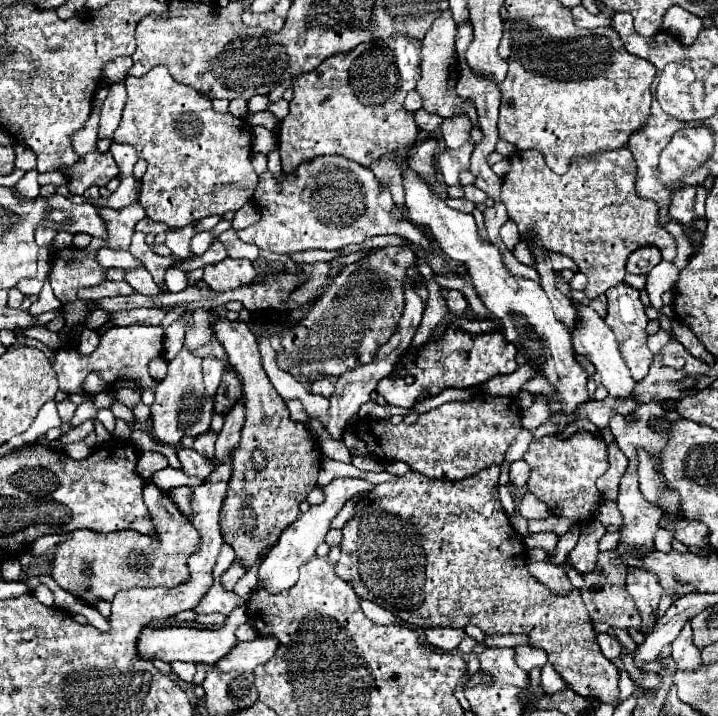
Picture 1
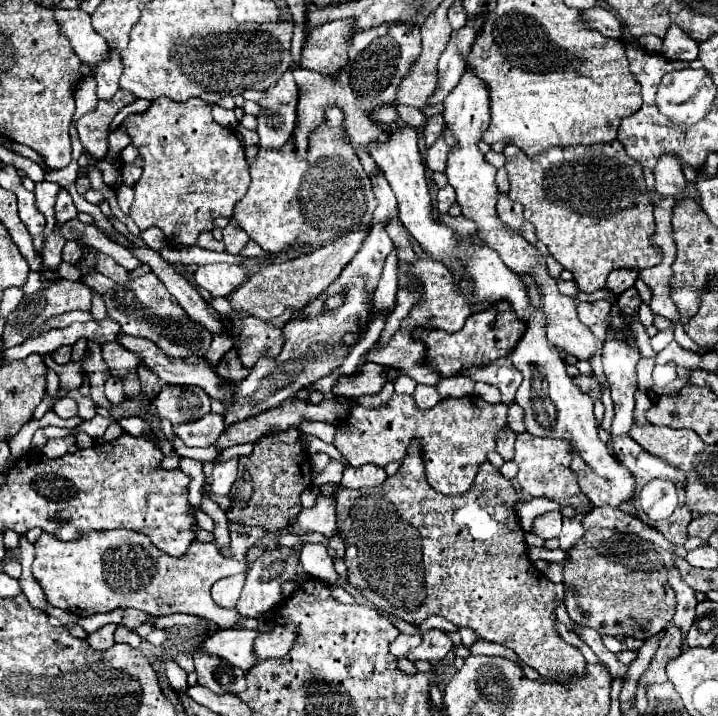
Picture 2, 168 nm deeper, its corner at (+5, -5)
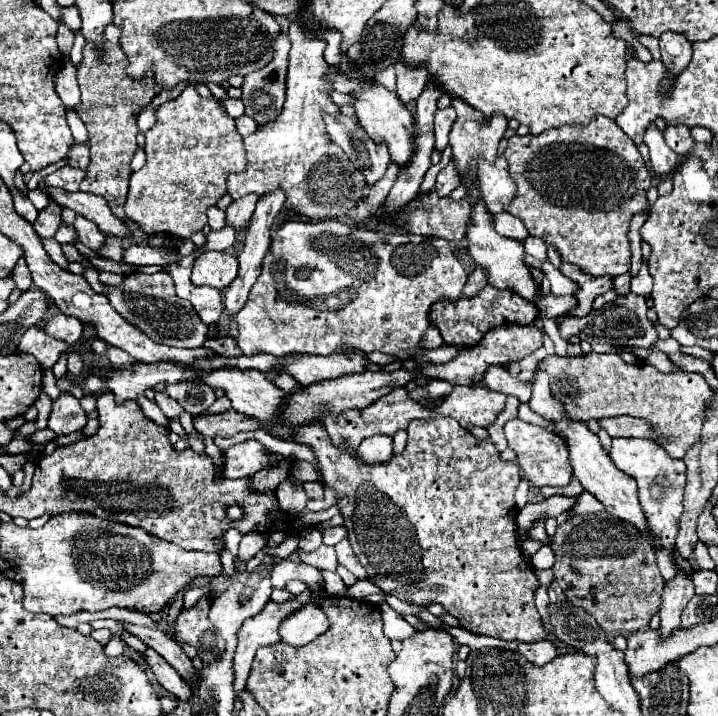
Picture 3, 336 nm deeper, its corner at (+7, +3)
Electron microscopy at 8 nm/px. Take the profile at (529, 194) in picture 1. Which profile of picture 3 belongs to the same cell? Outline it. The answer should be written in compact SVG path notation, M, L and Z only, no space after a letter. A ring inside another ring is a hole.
M594 116L588 124L582 124L582 126L560 126L560 128L554 128L554 130L546 130L546 132L542 132L542 134L538 134L538 136L518 136L518 134L516 134L516 136L508 138L508 148L506 148L504 156L506 156L506 160L510 160L510 176L514 178L516 186L518 186L516 196L514 196L514 202L510 202L510 206L506 206L506 212L510 212L512 216L520 218L532 236L538 236L538 238L542 238L546 244L556 246L558 252L560 252L560 256L562 256L562 262L576 264L582 272L586 272L586 274L590 274L590 276L612 276L612 278L614 278L614 276L620 276L620 274L624 274L624 272L630 270L628 226L630 226L632 214L634 214L636 210L642 210L642 208L646 206L646 190L648 190L650 184L652 184L652 172L648 170L646 162L642 160L642 156L640 156L640 152L638 152L638 146L622 132L620 126L616 126L614 120L610 120L610 118L606 118L606 116ZM624 160L628 160L628 166L626 166ZM624 172L626 172L626 182L624 182L624 186L628 186L628 188L622 188L620 192L612 192L610 184L618 184L620 178L624 176ZM628 176L630 176L630 178L628 178ZM598 178L600 178L600 180L598 180ZM606 180L608 180L606 188L598 190L598 186L600 186L600 184L604 186ZM626 202L628 202L628 204L626 204Z

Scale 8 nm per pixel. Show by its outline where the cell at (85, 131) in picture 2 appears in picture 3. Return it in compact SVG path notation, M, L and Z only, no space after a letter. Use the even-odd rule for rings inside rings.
M116 24L106 26L104 38L106 38L106 50L102 50L102 58L98 58L98 50L94 50L94 46L90 46L90 42L86 42L86 46L82 50L84 58L76 66L82 100L74 110L80 114L82 122L86 124L88 136L90 136L90 164L86 170L86 178L80 184L80 190L88 192L88 194L102 196L108 202L112 214L118 216L128 226L130 236L118 238L118 236L104 234L106 240L98 250L100 258L108 258L112 262L122 262L122 254L128 246L146 242L146 234L142 234L142 230L138 230L134 224L126 222L124 200L126 200L126 192L128 192L128 180L132 174L130 162L136 152L136 134L138 134L136 114L140 112L142 106L148 106L152 102L156 92L154 92L154 78L150 78L150 74L148 74L148 78L138 80L138 78L130 78L130 74L124 72L126 56L120 48L120 30Z

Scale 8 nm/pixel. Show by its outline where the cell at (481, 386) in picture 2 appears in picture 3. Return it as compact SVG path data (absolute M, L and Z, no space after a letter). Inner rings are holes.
M490 366L484 374L484 384L488 384L490 390L498 390L508 396L516 396L520 402L528 402L532 396L532 386L526 382L520 382L508 374L508 370L500 366Z

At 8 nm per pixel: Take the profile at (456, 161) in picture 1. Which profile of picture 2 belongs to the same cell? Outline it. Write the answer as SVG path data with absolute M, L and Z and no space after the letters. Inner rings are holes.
M446 128L442 132L442 136L428 148L428 152L426 152L426 166L432 172L444 172L446 170L446 160L448 160L448 154L450 154L452 146L456 146L456 138Z

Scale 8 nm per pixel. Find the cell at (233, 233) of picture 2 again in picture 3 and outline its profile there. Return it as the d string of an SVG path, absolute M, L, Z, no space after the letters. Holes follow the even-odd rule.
M246 194L246 196L238 198L238 200L234 200L226 210L226 216L228 216L226 222L232 224L236 230L244 230L248 226L248 222L250 222L256 200L258 200L256 194L250 194L250 196Z

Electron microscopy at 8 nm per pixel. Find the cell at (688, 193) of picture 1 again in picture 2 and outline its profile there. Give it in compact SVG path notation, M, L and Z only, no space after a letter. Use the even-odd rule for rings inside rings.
M662 156L658 160L654 178L656 178L656 192L662 198L666 198L666 196L678 198L686 188L686 178L682 174L682 168L680 168L678 160L672 156Z

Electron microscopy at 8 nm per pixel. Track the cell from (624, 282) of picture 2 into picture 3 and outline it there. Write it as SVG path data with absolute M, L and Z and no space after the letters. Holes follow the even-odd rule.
M562 264L560 266L560 272L564 276L568 276L572 282L578 284L578 290L574 292L574 296L578 298L578 306L574 310L570 310L570 314L566 316L586 316L590 310L592 310L592 302L596 296L612 290L612 278L594 278L594 276L588 276L584 274L578 266L574 264Z

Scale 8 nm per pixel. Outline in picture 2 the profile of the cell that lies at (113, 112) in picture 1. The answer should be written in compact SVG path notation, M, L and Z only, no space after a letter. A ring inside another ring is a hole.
M110 52L110 58L106 62L102 62L94 74L96 82L98 82L98 98L100 100L112 100L112 96L116 94L118 86L118 78L122 74L122 62L120 62L120 54Z

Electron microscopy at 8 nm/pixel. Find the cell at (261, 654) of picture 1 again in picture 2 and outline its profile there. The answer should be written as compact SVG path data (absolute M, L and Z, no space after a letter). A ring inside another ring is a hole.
M276 624L272 632L262 632L254 642L254 654L256 660L268 660L268 658L282 658L288 654L296 638L296 630L292 626L280 626Z

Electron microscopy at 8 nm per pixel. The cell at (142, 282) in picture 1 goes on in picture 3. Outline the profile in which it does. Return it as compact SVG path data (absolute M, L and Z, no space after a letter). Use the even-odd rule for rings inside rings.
M76 216L76 220L74 220L72 226L76 228L78 238L80 238L80 242L82 242L84 246L88 246L88 248L92 248L92 250L98 250L98 248L102 246L104 236L102 236L102 232L98 230L98 226L96 226L94 222L88 222L86 218L78 218L78 216Z

